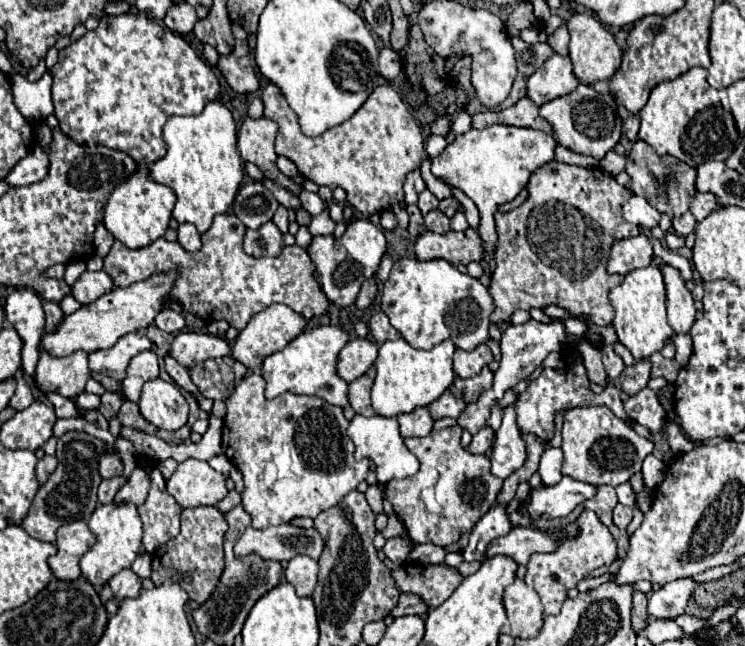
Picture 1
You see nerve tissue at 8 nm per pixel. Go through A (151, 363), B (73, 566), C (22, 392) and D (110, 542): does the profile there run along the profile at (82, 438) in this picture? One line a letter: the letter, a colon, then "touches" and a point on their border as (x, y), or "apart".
A: apart
B: touches (66, 523)
C: apart
D: touches (92, 511)

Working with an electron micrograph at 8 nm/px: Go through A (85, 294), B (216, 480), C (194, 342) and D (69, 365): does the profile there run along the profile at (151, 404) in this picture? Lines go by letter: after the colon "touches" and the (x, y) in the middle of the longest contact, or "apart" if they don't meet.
A: apart
B: apart
C: apart
D: apart

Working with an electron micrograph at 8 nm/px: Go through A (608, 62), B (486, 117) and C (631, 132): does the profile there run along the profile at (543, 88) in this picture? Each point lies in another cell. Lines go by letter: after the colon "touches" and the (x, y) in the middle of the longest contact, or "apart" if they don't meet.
A: touches (573, 68)
B: touches (532, 101)
C: apart

